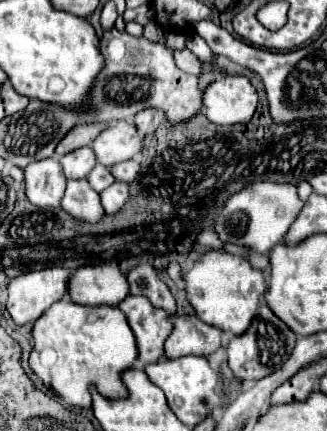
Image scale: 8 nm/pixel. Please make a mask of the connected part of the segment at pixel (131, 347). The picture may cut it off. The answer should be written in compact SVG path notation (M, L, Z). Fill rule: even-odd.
M60 299L32 325L30 369L42 379L46 389L54 391L62 401L74 407L90 409L90 383L94 383L104 397L124 397L126 389L120 381L120 373L130 369L136 357L134 333L118 307L90 307Z

